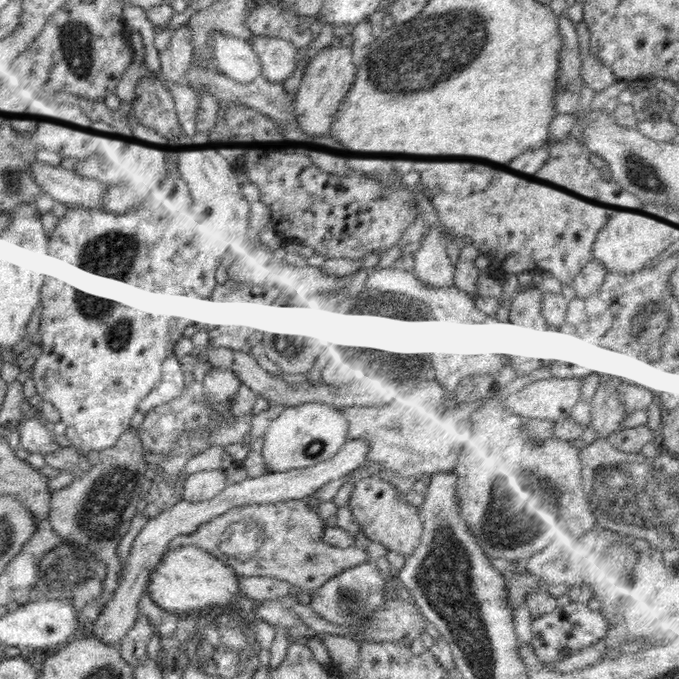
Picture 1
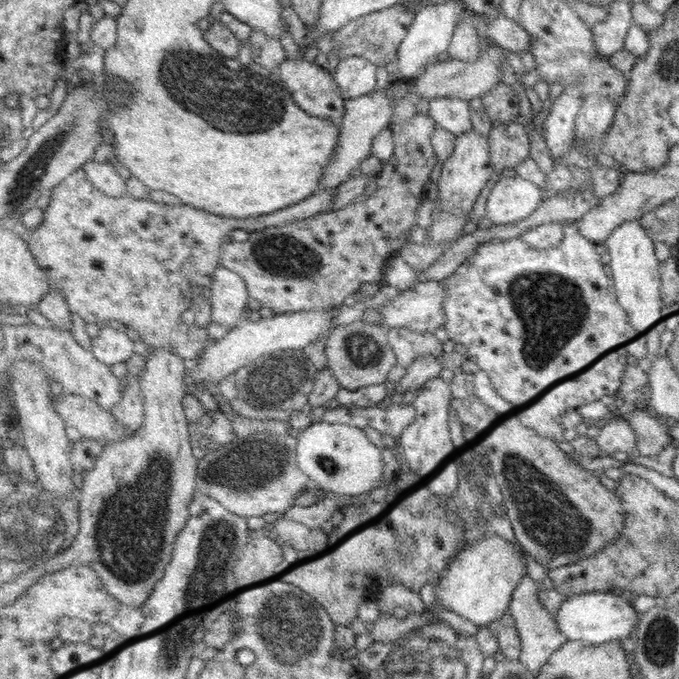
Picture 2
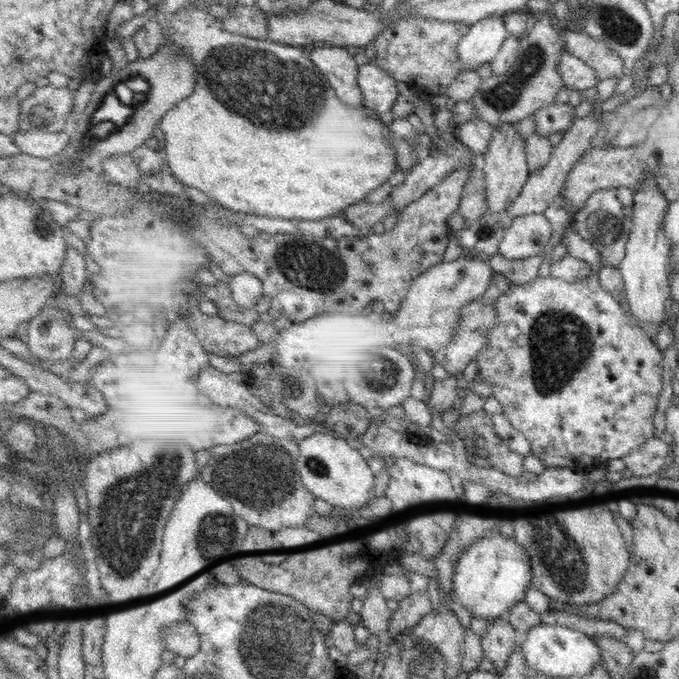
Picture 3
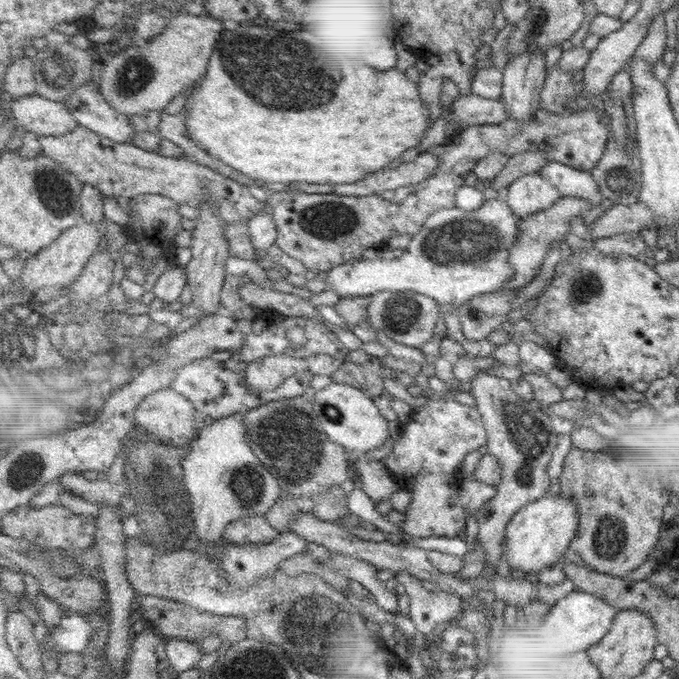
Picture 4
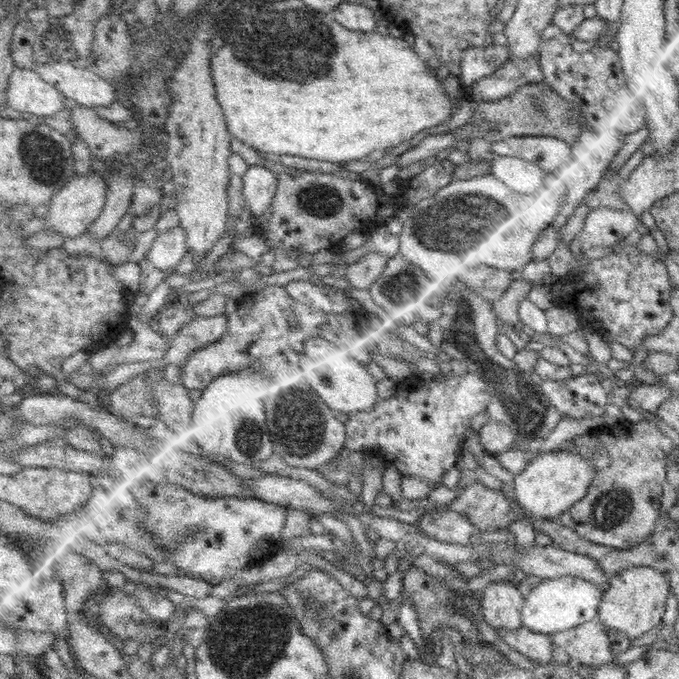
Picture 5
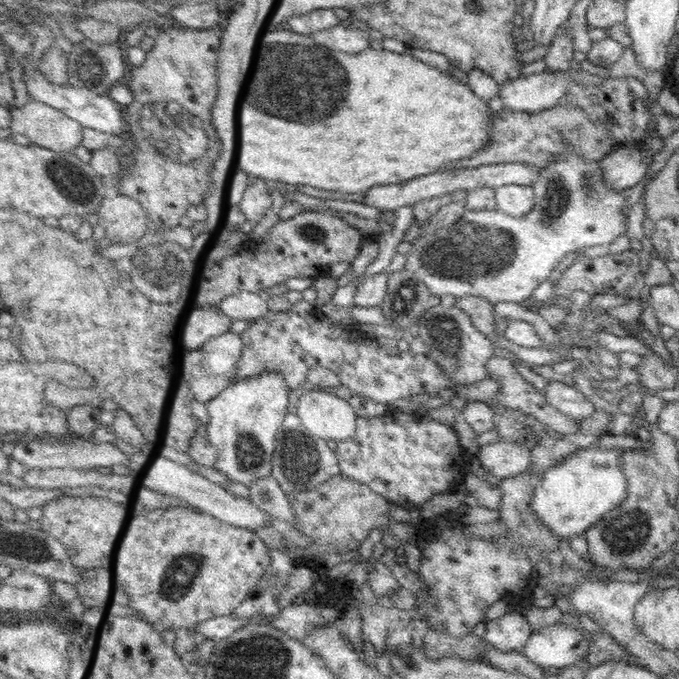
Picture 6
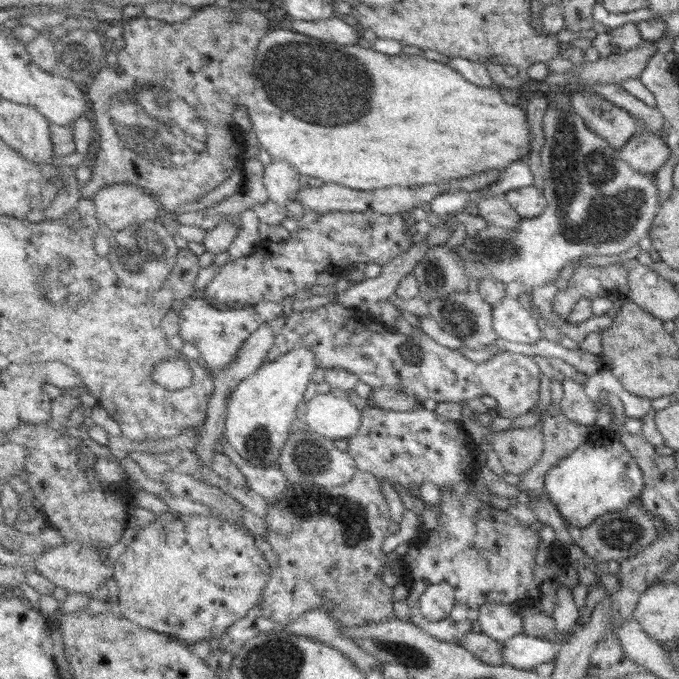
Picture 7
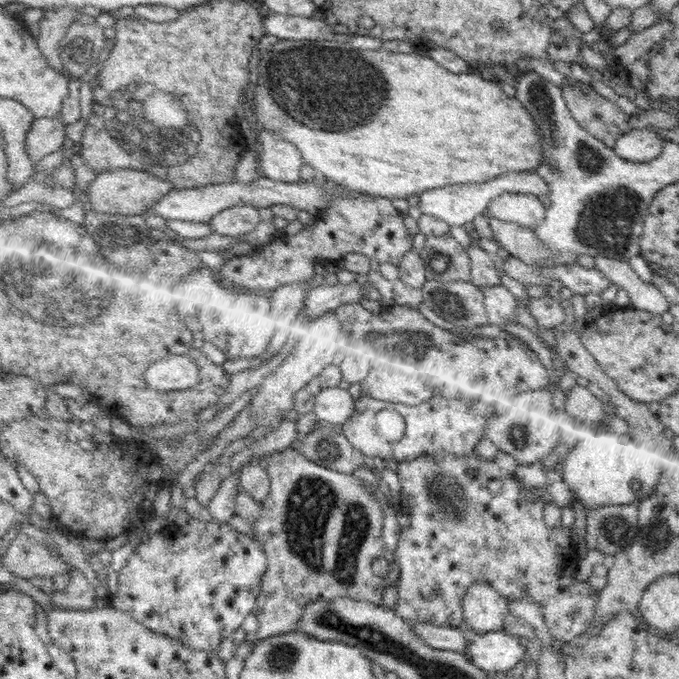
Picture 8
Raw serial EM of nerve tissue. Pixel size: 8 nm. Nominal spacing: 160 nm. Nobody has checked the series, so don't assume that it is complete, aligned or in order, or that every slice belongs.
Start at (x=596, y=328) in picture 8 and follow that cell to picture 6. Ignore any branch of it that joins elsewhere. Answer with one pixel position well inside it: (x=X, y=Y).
(x=655, y=374)

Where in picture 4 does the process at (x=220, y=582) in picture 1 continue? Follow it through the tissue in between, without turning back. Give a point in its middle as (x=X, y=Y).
(x=539, y=538)

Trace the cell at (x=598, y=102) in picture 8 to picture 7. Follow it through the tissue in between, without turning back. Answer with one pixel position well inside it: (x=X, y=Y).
(x=616, y=125)

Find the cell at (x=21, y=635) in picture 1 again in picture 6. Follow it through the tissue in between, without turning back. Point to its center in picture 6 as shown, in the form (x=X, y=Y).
(x=559, y=646)

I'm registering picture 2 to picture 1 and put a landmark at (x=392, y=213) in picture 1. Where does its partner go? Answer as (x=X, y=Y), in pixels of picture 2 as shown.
(x=265, y=267)

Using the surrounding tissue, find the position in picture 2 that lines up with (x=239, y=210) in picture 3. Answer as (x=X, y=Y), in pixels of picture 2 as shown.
(x=214, y=209)

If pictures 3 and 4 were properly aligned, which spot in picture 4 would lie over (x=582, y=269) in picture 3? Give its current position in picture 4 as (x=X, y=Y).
(x=597, y=221)

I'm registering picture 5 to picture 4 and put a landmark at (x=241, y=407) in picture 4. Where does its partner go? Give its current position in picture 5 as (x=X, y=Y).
(x=230, y=387)

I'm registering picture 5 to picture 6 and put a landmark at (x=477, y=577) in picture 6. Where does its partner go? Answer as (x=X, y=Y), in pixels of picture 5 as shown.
(x=473, y=543)

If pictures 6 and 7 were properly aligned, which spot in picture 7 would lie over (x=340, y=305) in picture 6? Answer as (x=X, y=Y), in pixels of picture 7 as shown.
(x=362, y=303)

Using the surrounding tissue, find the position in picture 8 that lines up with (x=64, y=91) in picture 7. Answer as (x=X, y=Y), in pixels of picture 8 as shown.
(x=60, y=86)

